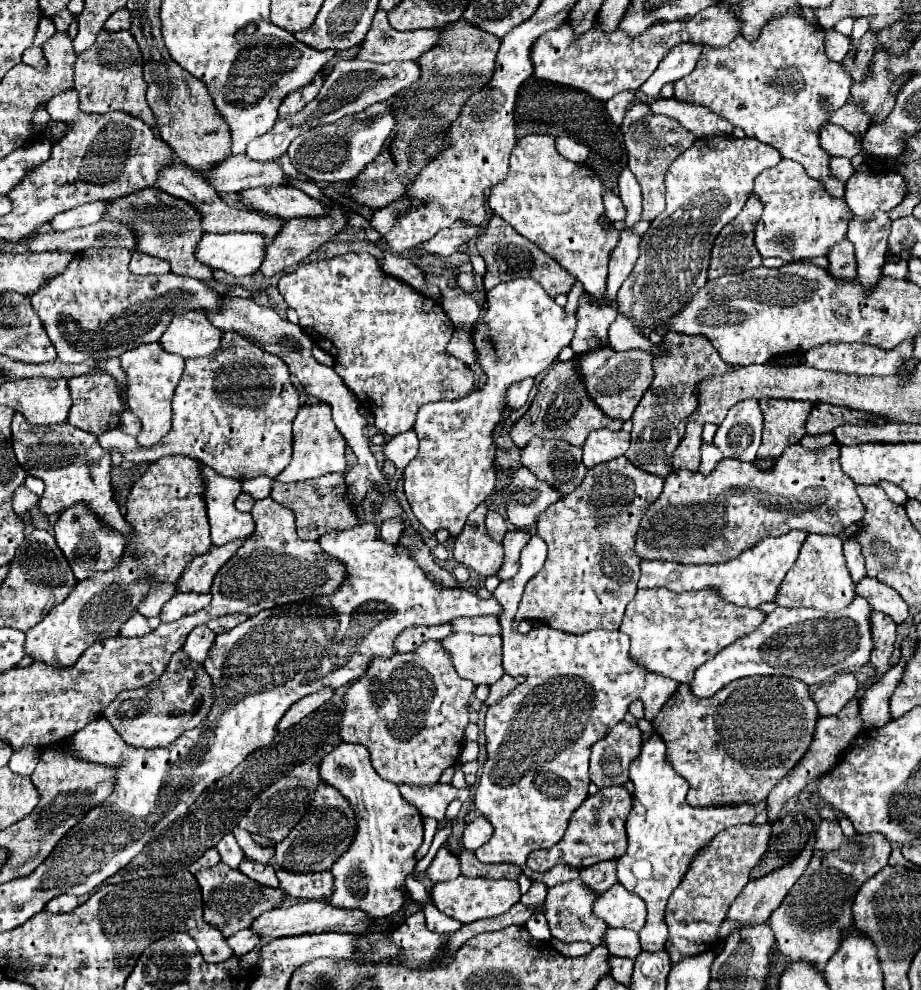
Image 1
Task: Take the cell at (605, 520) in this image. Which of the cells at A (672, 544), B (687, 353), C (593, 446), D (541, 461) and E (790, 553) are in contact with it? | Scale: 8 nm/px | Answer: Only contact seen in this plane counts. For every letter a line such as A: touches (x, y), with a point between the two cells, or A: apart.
A: touches (641, 519)
B: touches (641, 468)
C: touches (605, 462)
D: touches (578, 486)
E: touches (640, 573)

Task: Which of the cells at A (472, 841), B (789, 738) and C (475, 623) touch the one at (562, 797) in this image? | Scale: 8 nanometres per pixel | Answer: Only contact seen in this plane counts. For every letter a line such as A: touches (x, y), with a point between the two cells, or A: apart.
A: touches (491, 835)
B: touches (665, 702)
C: touches (499, 624)

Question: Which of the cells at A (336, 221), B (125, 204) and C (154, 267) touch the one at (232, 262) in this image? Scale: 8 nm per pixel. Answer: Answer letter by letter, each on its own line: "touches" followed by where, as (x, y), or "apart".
A: touches (265, 257)
B: touches (198, 258)
C: apart

